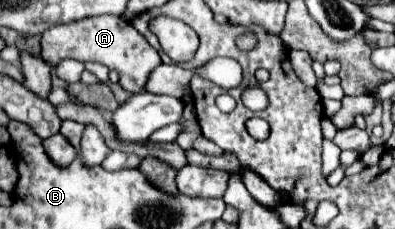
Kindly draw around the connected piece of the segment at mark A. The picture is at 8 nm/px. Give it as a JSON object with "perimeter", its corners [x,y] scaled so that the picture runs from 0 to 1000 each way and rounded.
{"perimeter":[[[230,70],[215,87],[134,114],[109,140],[104,166],[104,253],[124,271],[129,288],[149,279],[165,253],[190,253],[205,271],[256,271],[271,297],[291,297],[306,323],[306,384],[347,410],[367,402],[367,358],[382,323],[408,279],[408,253],[397,218],[367,175],[362,148],[352,148],[332,96],[306,87],[301,70]]]}

